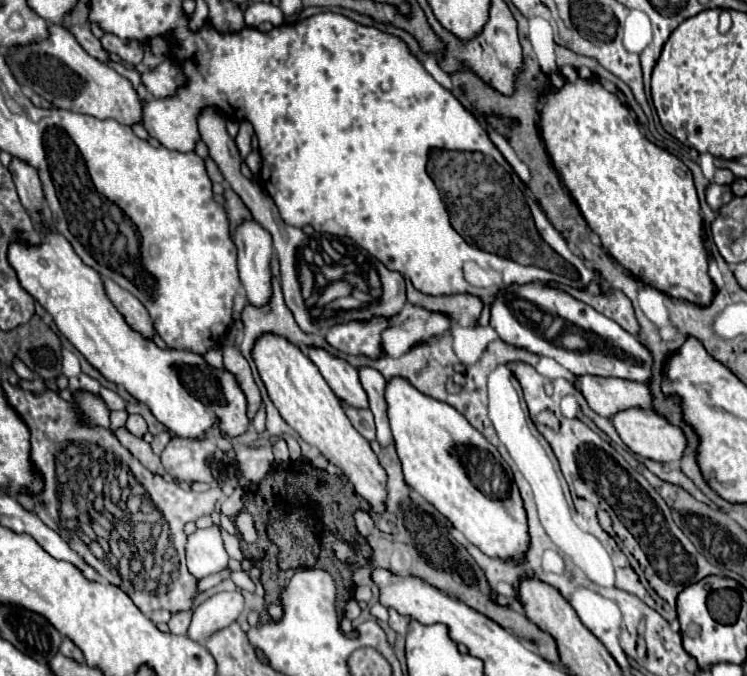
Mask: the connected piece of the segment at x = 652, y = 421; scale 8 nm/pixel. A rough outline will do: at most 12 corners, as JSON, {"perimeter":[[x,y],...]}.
{"perimeter":[[654,411],[612,417],[630,451],[660,463],[680,461],[684,431]]}

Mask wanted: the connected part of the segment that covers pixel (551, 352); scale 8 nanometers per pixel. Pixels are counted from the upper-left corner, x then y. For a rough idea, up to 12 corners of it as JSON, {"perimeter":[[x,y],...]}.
{"perimeter":[[510,285],[490,325],[578,377],[652,381],[638,337],[560,289]]}

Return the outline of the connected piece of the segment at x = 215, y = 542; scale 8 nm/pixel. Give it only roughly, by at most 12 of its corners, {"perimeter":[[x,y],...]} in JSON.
{"perimeter":[[218,525],[188,535],[194,577],[222,571],[230,557]]}

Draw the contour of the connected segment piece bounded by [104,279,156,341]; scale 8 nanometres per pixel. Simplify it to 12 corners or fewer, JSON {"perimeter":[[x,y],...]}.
{"perimeter":[[106,279],[106,295],[126,323],[152,341],[156,335],[146,307]]}

